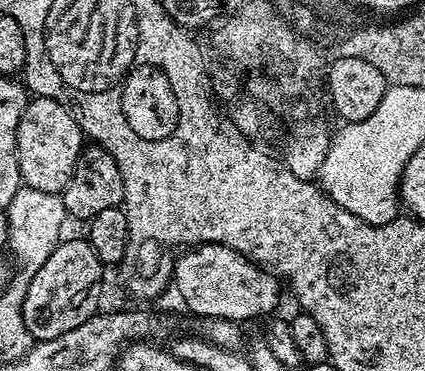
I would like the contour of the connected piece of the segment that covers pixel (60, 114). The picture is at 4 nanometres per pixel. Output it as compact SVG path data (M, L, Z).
M30 98L17 130L17 156L22 184L43 193L60 195L65 190L67 181L71 181L71 173L75 169L75 161L82 146L81 126L68 107L59 101Z

